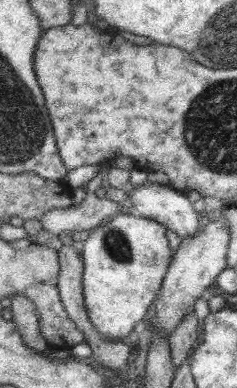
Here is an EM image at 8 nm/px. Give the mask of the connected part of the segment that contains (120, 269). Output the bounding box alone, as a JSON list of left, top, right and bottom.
[80,212,171,340]

